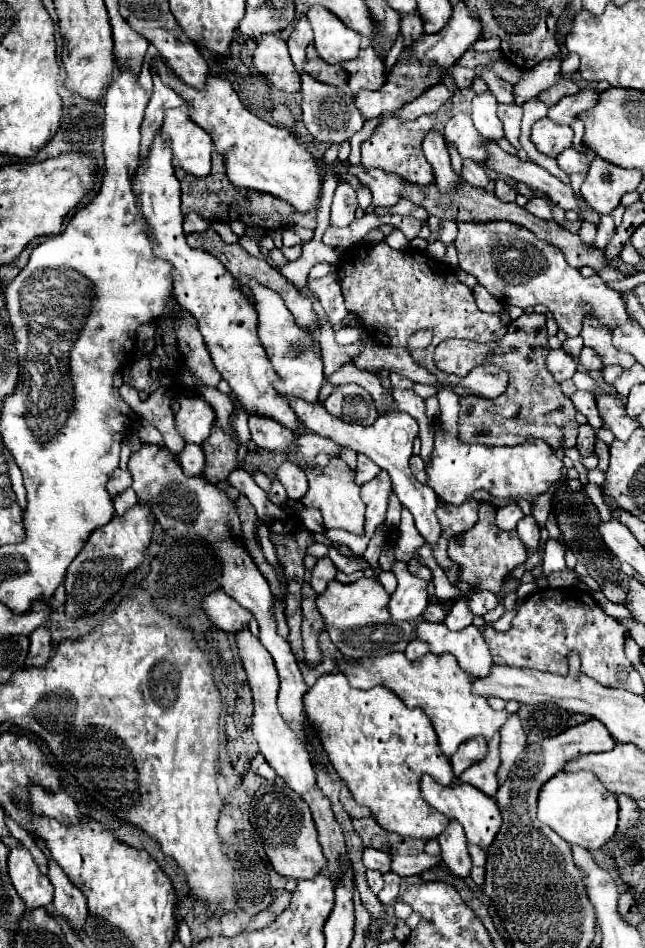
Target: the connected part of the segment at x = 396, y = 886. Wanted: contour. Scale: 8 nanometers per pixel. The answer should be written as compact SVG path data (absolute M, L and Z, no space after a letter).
M386 873L384 875L384 889L378 893L378 899L384 905L388 905L388 903L396 901L398 891L400 891L400 877L398 875L392 875L392 873Z

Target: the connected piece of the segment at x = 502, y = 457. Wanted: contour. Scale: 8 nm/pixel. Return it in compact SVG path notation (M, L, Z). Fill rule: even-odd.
M438 391L440 415L434 423L434 453L432 465L426 469L428 485L436 495L450 505L462 505L472 497L474 491L486 489L494 497L526 499L534 501L536 495L548 491L562 473L562 461L554 455L552 447L540 439L528 439L514 447L486 447L468 445L456 437L458 427L458 397L454 391Z

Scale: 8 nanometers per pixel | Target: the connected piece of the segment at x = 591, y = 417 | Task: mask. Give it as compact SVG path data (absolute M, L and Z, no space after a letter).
M576 391L572 397L572 403L574 407L588 419L588 425L594 427L594 431L602 429L602 417L598 413L598 407L596 407L596 401L594 401L594 395L588 393L588 391Z

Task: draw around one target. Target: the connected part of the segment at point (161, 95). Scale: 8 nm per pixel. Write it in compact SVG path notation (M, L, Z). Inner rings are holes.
M152 73L152 79L154 79L154 91L152 91L152 97L150 97L150 103L146 107L144 121L142 121L142 147L140 147L140 159L142 161L148 157L152 141L154 141L154 135L162 127L164 113L168 109L172 109L172 107L182 107L184 105L182 97L178 93L174 93L160 79L158 73Z

